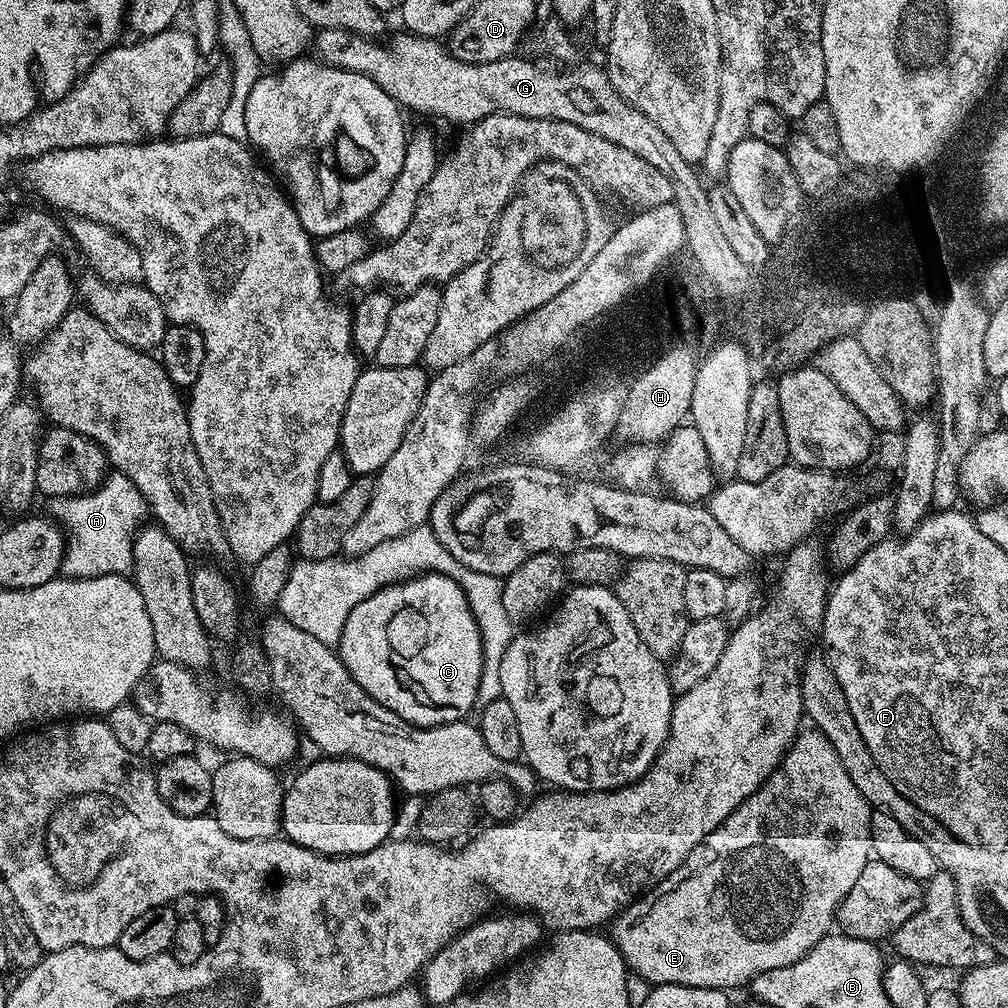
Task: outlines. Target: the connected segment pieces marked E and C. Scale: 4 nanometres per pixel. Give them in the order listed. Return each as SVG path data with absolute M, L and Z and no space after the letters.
M804 730L797 735L787 752L784 753L784 757L780 759L780 765L769 774L762 787L754 794L750 794L750 798L746 798L746 802L742 802L742 806L738 806L738 810L734 810L734 814L730 814L730 818L726 818L726 822L722 822L722 826L718 826L718 830L714 830L702 843L698 846L694 846L694 850L688 855L686 862L682 862L682 866L678 866L678 870L674 870L666 878L662 878L658 881L657 884L651 885L647 891L637 896L628 907L622 908L616 913L610 924L610 929L612 928L612 932L610 931L610 939L622 954L625 965L627 965L635 975L637 972L642 979L649 980L649 985L681 984L682 986L694 986L695 988L718 988L721 990L733 990L732 988L740 988L743 984L745 987L751 985L752 980L758 974L766 974L766 970L778 970L782 966L790 966L790 962L798 962L798 958L805 956L805 954L807 954L807 952L820 941L823 936L827 936L833 931L836 911L842 902L842 898L846 898L846 894L850 894L854 882L858 882L858 874L862 874L862 870L868 865L870 859L872 850L872 831L870 830L870 822L872 821L873 809L869 807L867 800L862 798L862 794L858 792L857 787L855 787L850 780L850 775L847 774L847 770L842 766L842 758L838 758L834 746L830 746L830 742L823 734L821 734L821 732L819 732L819 730L811 731L812 732L807 732L807 730Z
M429 571L427 574L417 575L415 578L407 579L401 583L386 585L372 597L359 602L358 606L354 606L354 610L346 618L338 651L340 660L346 666L346 670L350 670L354 682L358 682L358 686L362 686L362 690L366 690L366 694L370 694L370 698L374 698L374 702L382 702L382 706L386 706L386 710L394 710L394 714L398 714L398 718L411 724L417 724L420 728L433 728L439 724L463 720L469 715L468 711L477 707L476 695L484 664L483 640L480 637L479 626L476 625L475 616L471 612L471 606L468 605L468 600L464 596L459 582L448 576Z

